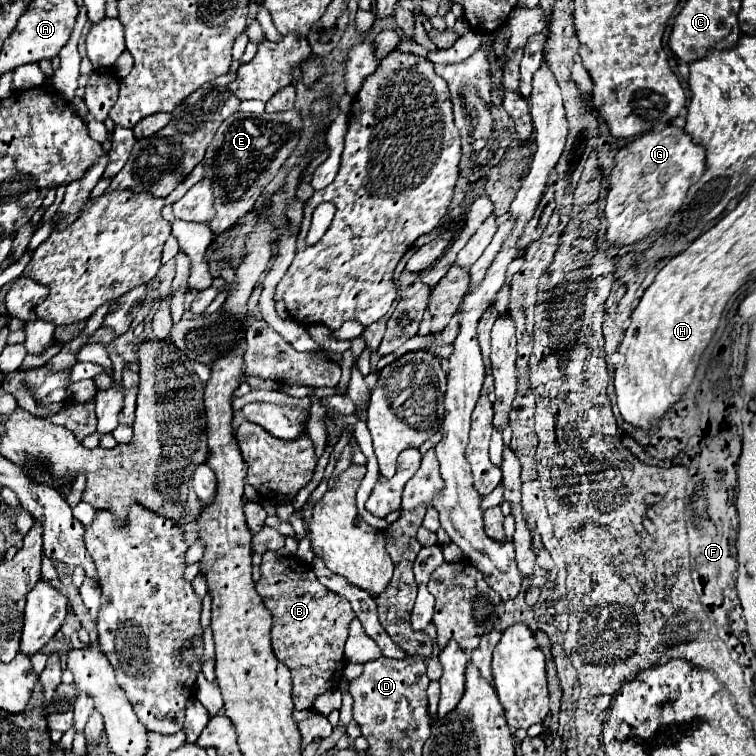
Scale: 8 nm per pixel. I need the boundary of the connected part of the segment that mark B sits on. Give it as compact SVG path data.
M266 552L260 566L262 578L256 582L256 590L264 606L274 616L272 648L276 658L290 668L292 674L292 700L296 710L312 708L318 694L338 688L342 678L344 642L348 638L348 624L356 616L342 596L328 592L318 580L312 568L294 556L282 556Z

